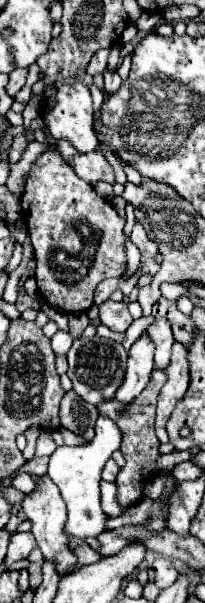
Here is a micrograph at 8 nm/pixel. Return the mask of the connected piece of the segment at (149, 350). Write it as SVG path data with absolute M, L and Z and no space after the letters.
M145 333L129 349L125 379L115 393L115 401L119 401L121 407L127 407L147 387L153 371L153 351L155 347Z

